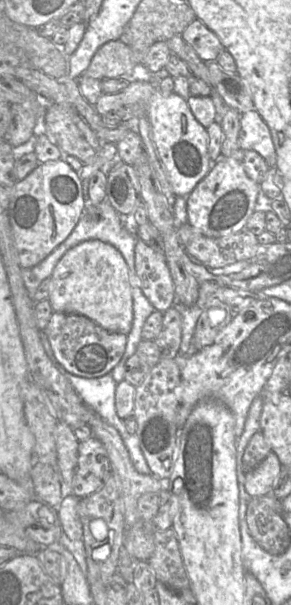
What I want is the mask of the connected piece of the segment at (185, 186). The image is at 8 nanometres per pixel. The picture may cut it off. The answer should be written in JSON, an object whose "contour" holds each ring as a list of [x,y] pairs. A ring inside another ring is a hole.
{"contour":[[[134,81],[120,93],[103,93],[94,106],[100,115],[112,112],[120,106],[145,111],[150,121],[156,151],[176,196],[187,197],[211,169],[213,162],[208,153],[207,128],[195,119],[187,100],[178,94],[173,92],[163,95],[156,83]]]}

